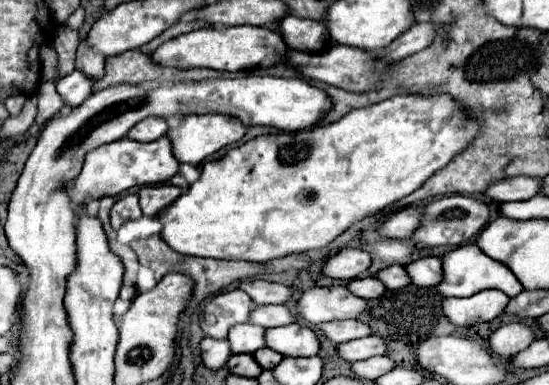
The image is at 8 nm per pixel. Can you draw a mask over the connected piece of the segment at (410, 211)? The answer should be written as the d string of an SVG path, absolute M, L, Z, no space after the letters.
M406 207L396 211L390 219L386 219L378 233L388 239L406 239L420 225L420 207Z

